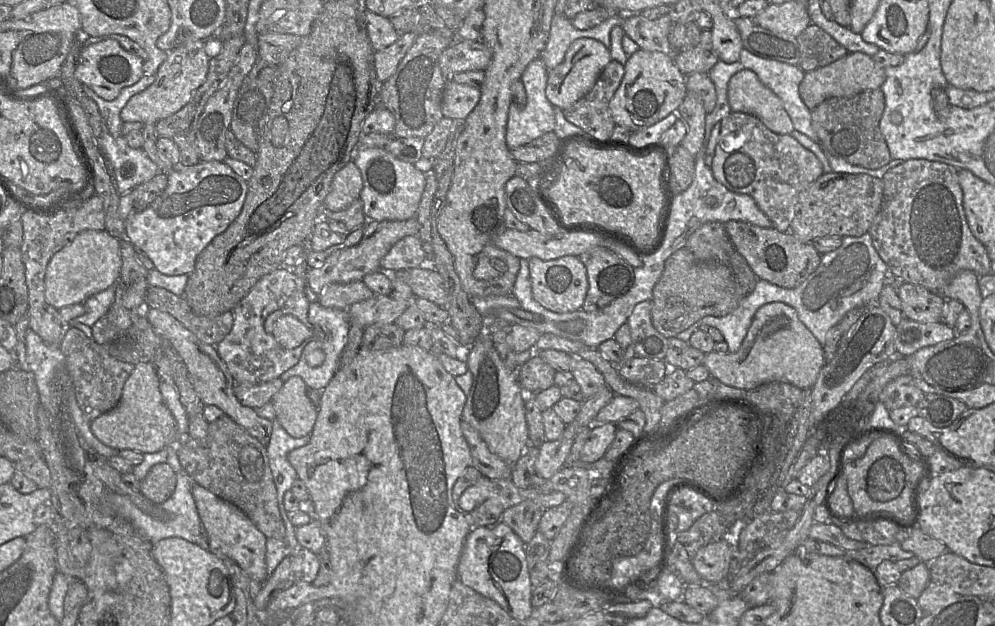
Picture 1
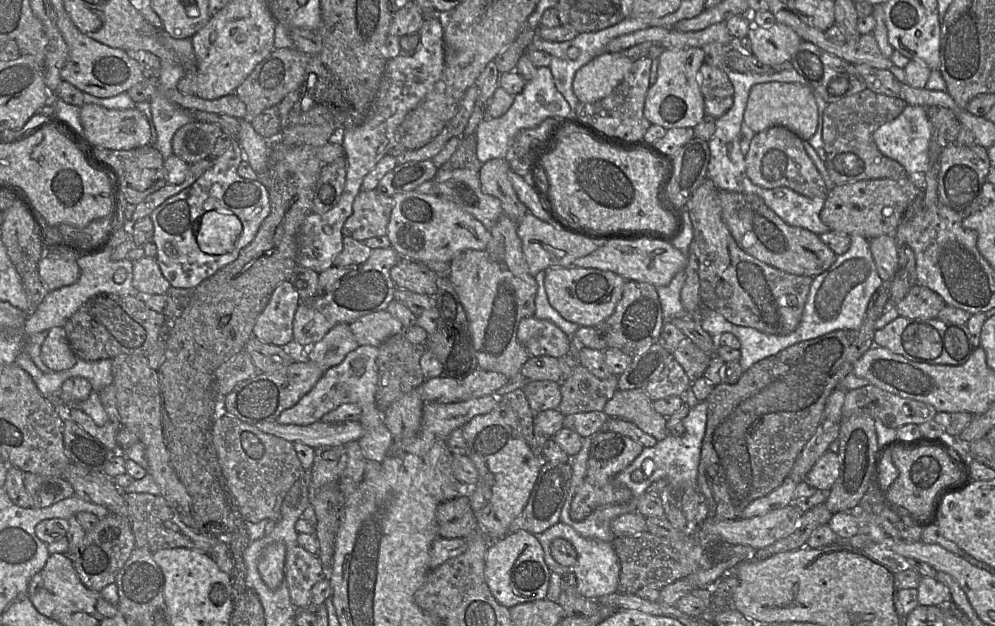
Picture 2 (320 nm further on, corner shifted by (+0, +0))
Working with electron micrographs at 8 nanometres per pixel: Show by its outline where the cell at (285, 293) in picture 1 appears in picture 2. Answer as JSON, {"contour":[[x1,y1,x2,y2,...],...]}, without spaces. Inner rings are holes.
{"contour":[[290,281,278,284,255,322,253,336,265,343,292,348,293,318,301,301]]}

